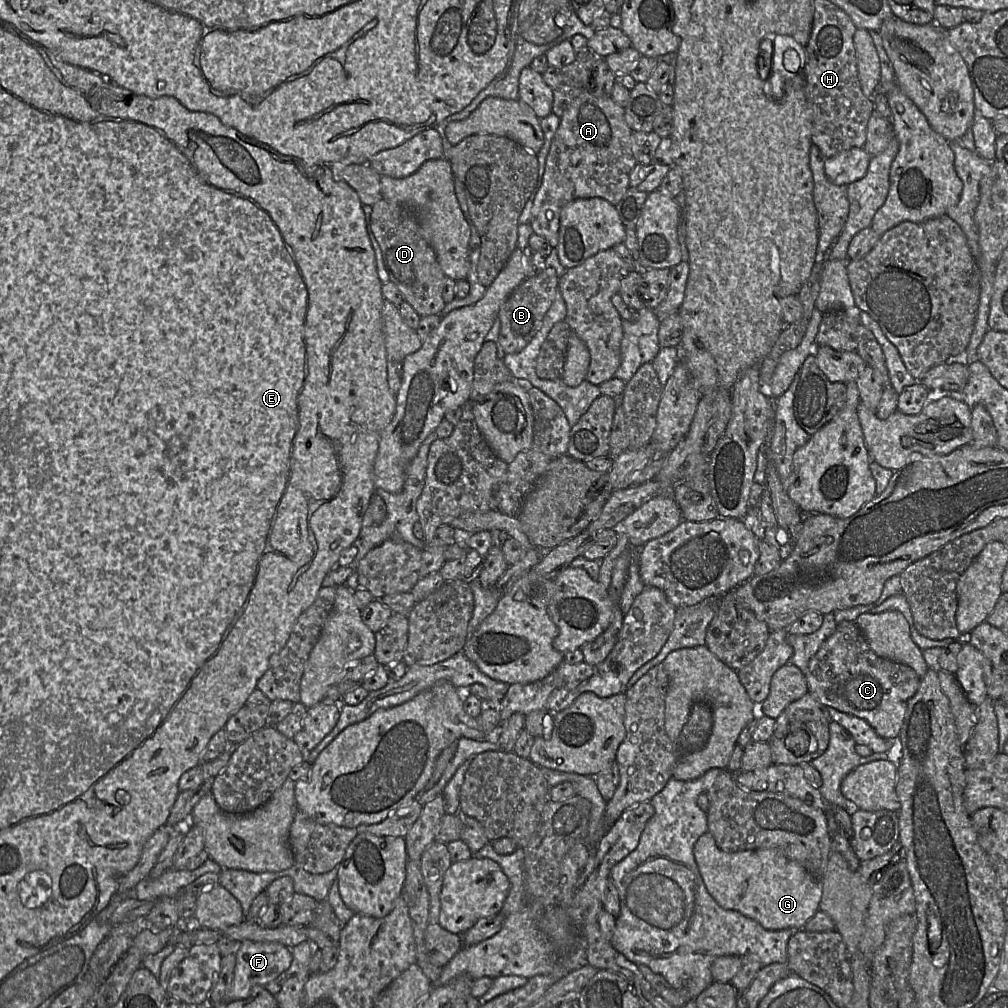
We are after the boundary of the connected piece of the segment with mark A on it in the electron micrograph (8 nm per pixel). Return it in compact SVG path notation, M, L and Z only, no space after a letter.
M584 91L560 117L546 158L544 173L531 210L530 226L555 248L559 241L562 208L577 198L599 197L613 205L630 188L630 174L638 163L632 152L632 132L625 110L611 96Z

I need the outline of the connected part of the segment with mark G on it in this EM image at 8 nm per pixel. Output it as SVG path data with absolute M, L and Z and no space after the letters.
M707 831L697 839L693 854L705 886L718 905L724 909L739 911L765 929L803 929L806 922L819 911L822 880L811 875L800 863L786 857L778 848L724 852L716 845L713 835Z

